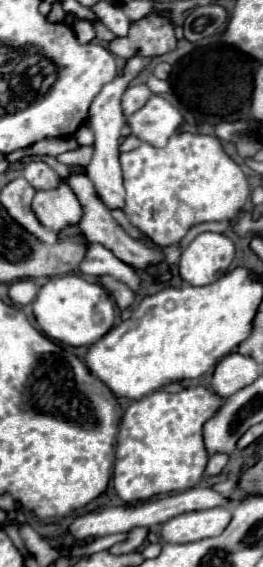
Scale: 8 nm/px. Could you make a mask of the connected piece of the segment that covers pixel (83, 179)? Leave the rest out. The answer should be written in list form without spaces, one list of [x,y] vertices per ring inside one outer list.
[[[72,173],[72,175],[66,177],[66,183],[70,183],[70,189],[74,191],[74,195],[78,195],[78,201],[82,203],[84,215],[82,215],[82,223],[78,223],[78,225],[80,225],[80,229],[82,229],[82,233],[86,235],[88,241],[92,241],[92,243],[98,243],[98,241],[100,241],[104,247],[108,247],[110,251],[114,251],[114,255],[116,255],[118,259],[122,259],[124,263],[128,263],[128,265],[132,265],[132,267],[136,267],[136,269],[146,269],[150,263],[162,261],[162,255],[160,255],[156,249],[150,249],[150,247],[146,247],[144,243],[140,243],[138,239],[130,237],[130,235],[116,223],[116,219],[110,215],[110,209],[100,201],[100,197],[98,197],[98,193],[96,193],[96,189],[94,189],[94,183],[90,183],[90,177],[88,177],[86,173]]]

